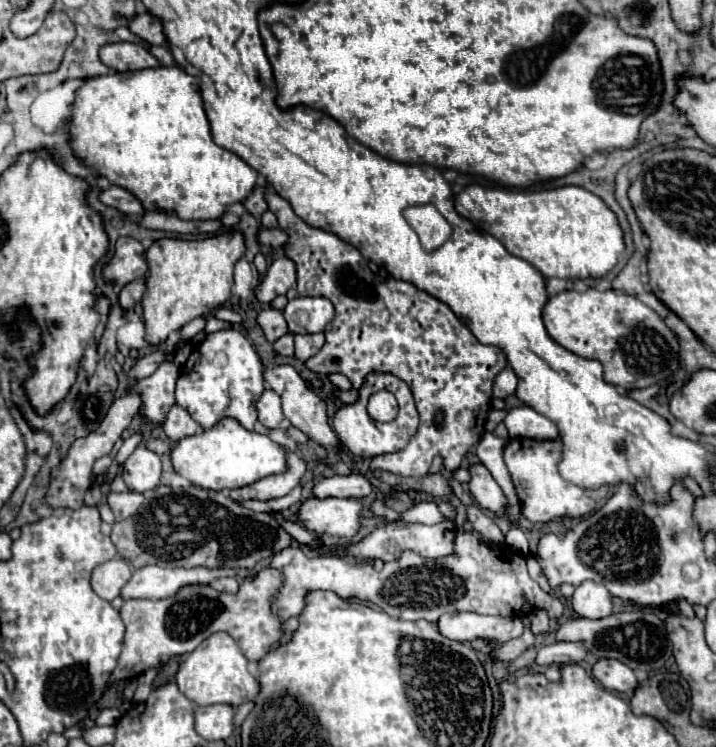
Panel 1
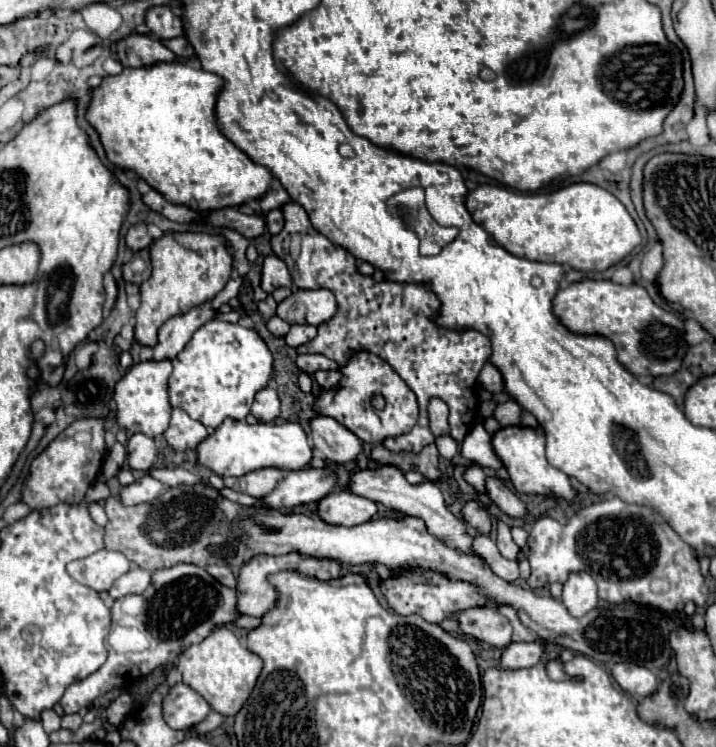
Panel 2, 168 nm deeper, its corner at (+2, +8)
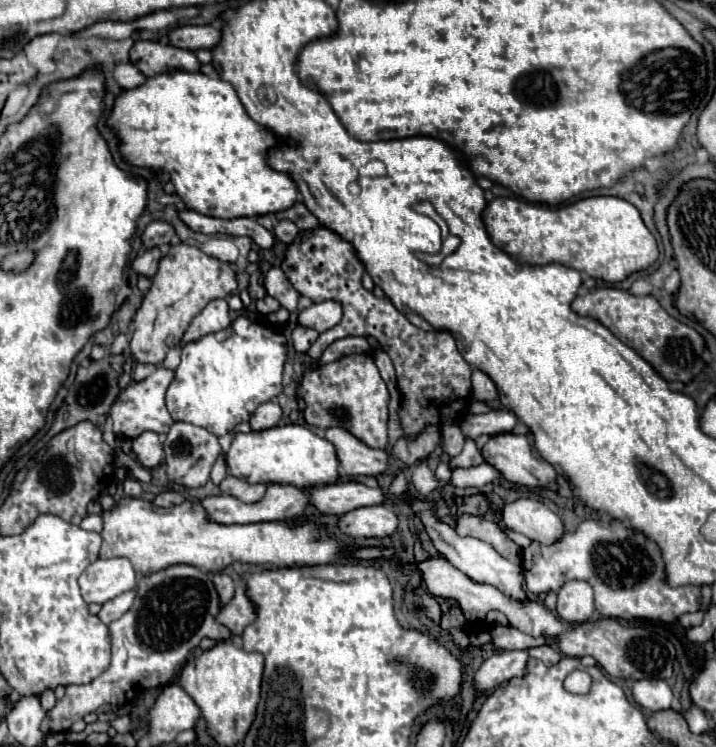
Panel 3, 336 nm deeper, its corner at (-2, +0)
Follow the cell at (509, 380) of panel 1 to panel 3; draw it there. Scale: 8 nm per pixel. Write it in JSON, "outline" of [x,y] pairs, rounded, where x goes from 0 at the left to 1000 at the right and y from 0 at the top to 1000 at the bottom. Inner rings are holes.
{"outline":[[[670,494],[659,497],[659,534],[665,534],[665,537],[690,537],[690,534],[696,534],[693,515]]]}

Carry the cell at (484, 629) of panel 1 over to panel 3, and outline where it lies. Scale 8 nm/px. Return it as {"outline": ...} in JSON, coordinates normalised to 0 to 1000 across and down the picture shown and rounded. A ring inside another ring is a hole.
{"outline":[[[690,837],[684,839],[687,842],[687,861],[696,866],[696,869],[704,869],[704,871],[715,871],[715,869],[740,869],[740,866],[751,866],[751,863],[763,863],[768,861],[765,853],[754,850],[754,853],[743,853],[743,850],[735,850],[718,839],[704,839],[704,837]]]}

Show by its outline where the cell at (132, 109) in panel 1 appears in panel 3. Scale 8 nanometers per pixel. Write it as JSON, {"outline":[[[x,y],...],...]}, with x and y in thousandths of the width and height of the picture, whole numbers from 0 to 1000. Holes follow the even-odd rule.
{"outline":[[[240,95],[209,103],[201,114],[173,122],[156,146],[151,167],[168,183],[170,210],[193,224],[209,224],[237,232],[249,264],[271,282],[304,293],[360,290],[388,285],[408,277],[416,266],[413,242],[374,221],[374,202],[391,189],[372,170],[349,159],[335,133],[327,127],[327,116],[318,108],[285,98]]]}

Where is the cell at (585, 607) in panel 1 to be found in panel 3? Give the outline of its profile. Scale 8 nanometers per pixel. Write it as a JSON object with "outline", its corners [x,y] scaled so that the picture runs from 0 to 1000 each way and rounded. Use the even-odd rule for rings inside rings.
{"outline":[[[791,778],[779,791],[777,821],[785,831],[816,834],[830,821],[830,791],[818,778]]]}

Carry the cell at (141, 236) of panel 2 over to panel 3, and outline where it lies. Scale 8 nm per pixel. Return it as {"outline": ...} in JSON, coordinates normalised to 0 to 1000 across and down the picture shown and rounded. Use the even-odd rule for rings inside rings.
{"outline":[[[212,296],[204,304],[201,315],[198,315],[198,325],[207,333],[209,331],[229,331],[229,328],[235,328],[240,323],[243,315],[246,312],[243,312],[243,304],[237,299],[232,299],[232,296]]]}

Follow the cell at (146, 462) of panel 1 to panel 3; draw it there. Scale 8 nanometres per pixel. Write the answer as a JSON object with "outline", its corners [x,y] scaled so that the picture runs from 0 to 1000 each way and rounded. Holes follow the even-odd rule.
{"outline":[[[201,577],[184,590],[184,604],[190,606],[193,617],[204,625],[212,628],[223,622],[229,614],[229,601],[226,593],[221,590],[221,582],[215,577]]]}

